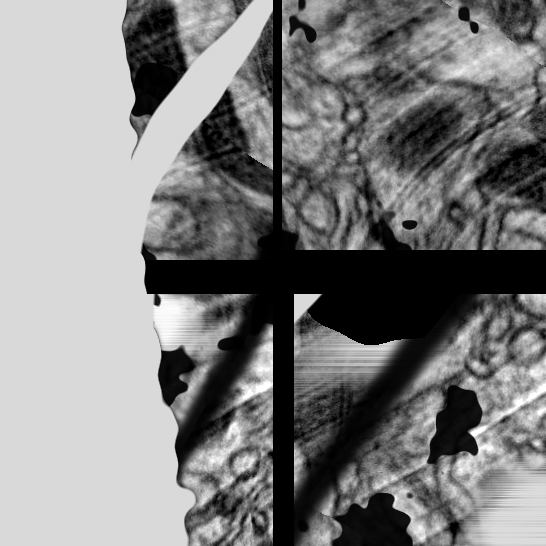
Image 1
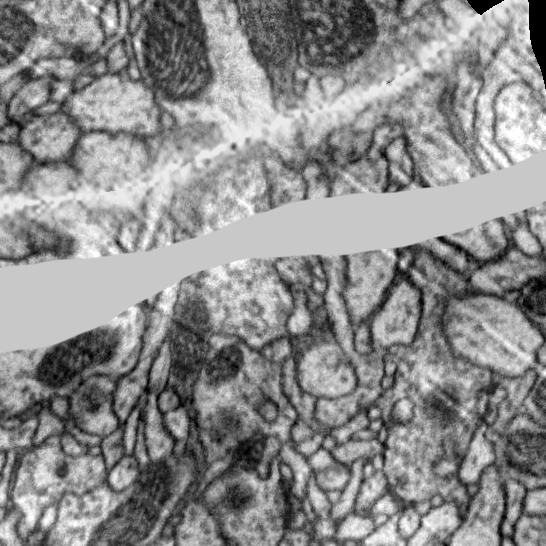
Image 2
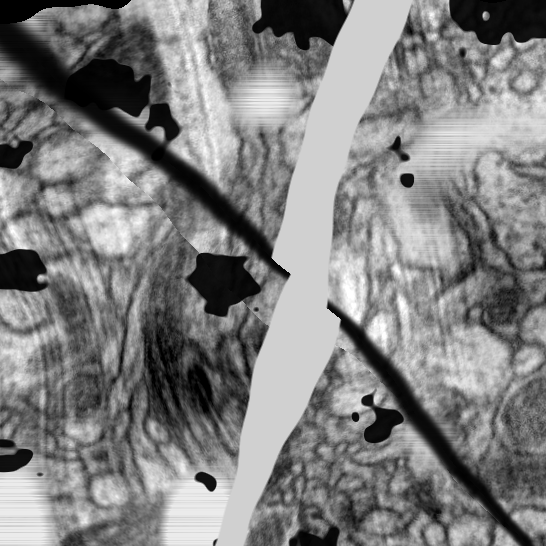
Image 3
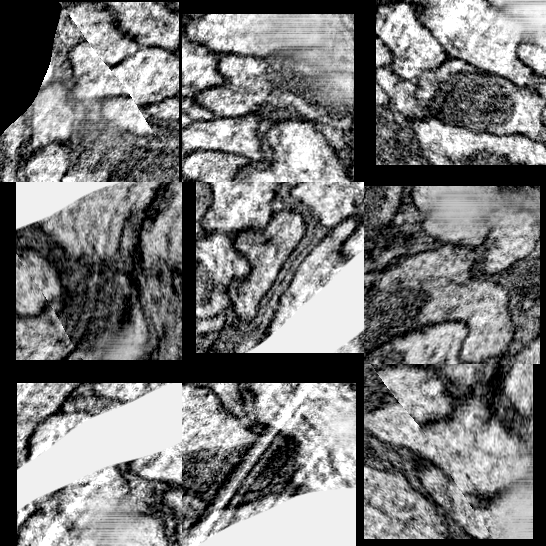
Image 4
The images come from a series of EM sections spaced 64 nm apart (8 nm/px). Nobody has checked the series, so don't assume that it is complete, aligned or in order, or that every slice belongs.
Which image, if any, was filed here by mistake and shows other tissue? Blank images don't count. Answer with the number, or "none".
4

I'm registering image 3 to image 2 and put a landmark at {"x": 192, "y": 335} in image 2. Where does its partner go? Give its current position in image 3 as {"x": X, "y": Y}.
{"x": 161, "y": 352}

